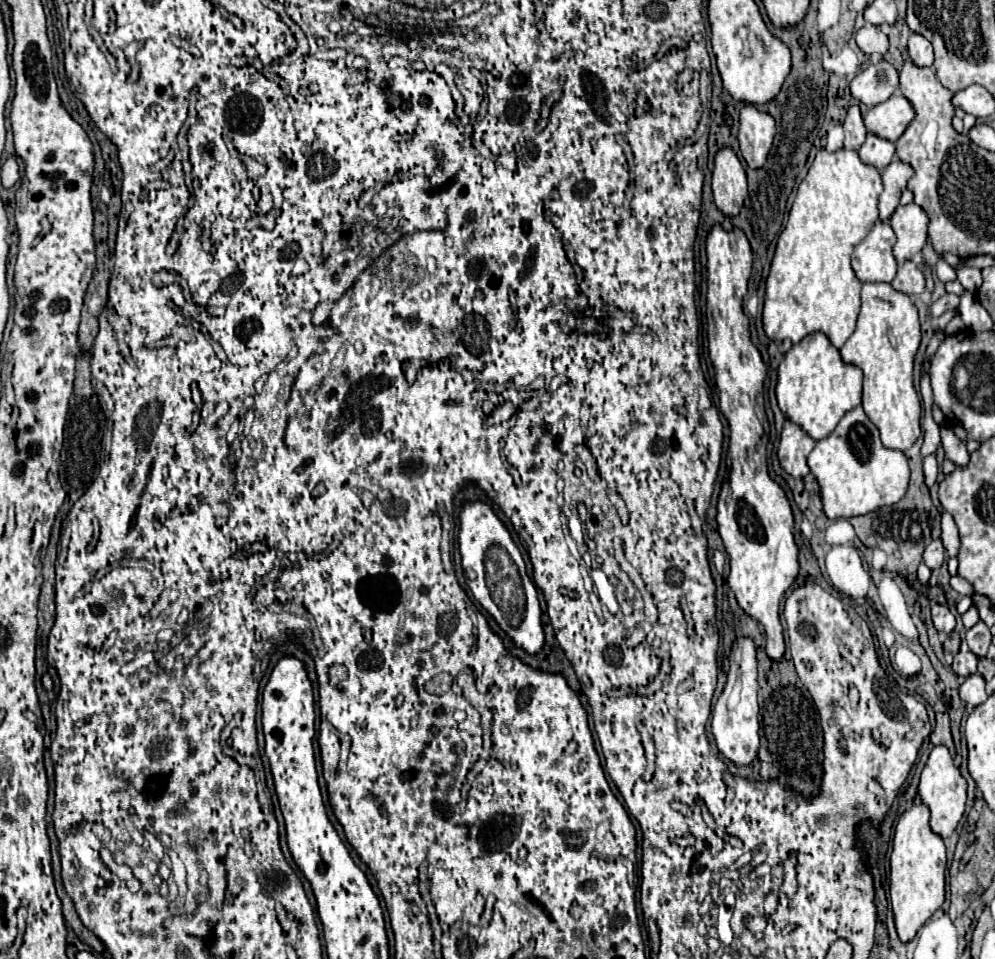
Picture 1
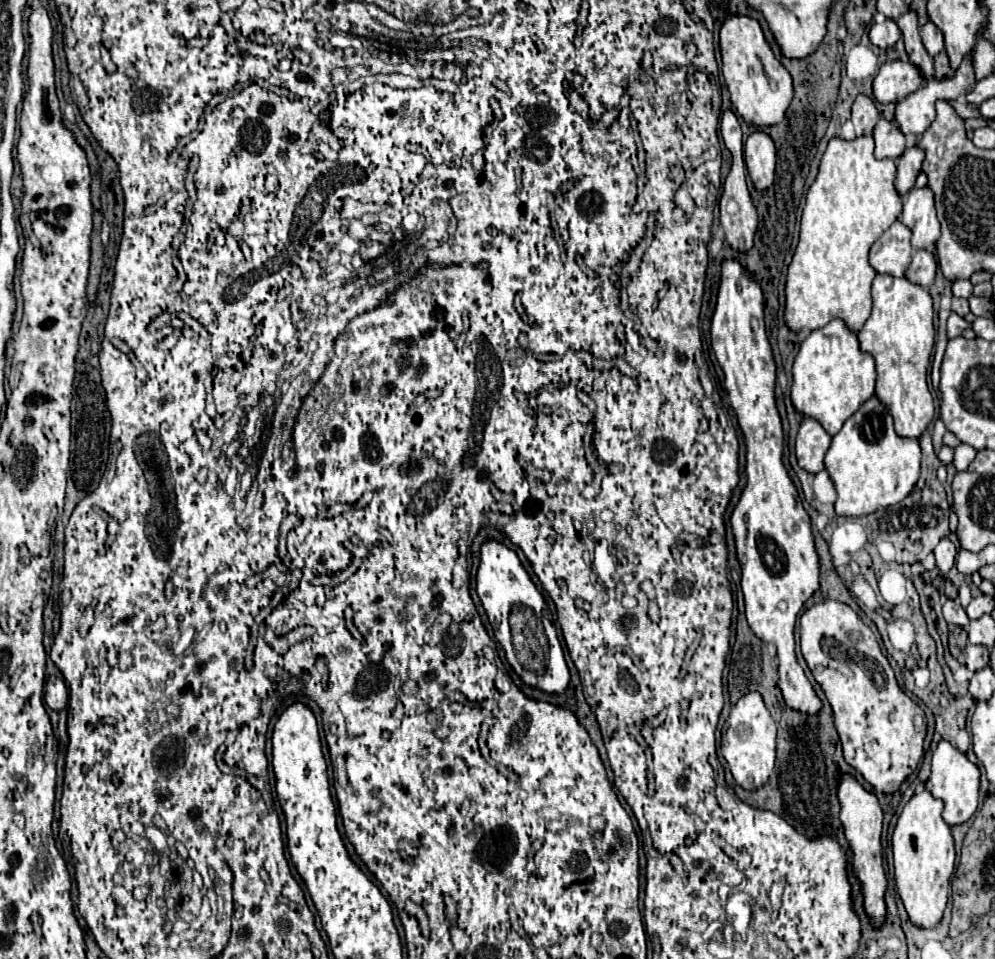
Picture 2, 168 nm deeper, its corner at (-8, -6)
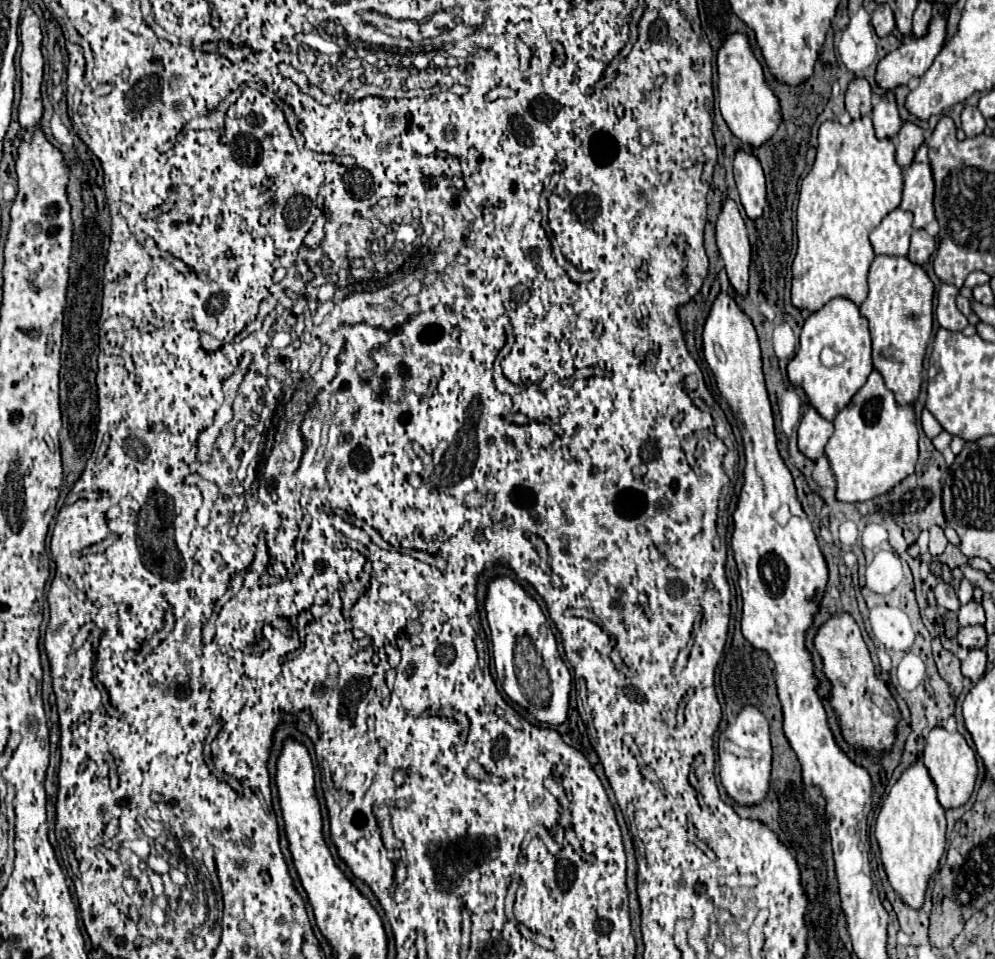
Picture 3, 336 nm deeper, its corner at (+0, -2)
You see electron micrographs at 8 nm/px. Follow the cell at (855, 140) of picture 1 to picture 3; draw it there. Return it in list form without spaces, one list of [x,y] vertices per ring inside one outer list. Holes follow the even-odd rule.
[[[858,77],[848,85],[846,111],[852,115],[852,119],[860,119],[872,111],[872,87],[866,79]]]

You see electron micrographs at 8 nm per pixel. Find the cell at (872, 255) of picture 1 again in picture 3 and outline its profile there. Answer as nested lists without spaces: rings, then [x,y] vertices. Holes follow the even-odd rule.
[[[900,207],[890,211],[870,235],[874,253],[898,257],[906,255],[910,245],[910,233],[912,233],[912,213],[902,211]]]

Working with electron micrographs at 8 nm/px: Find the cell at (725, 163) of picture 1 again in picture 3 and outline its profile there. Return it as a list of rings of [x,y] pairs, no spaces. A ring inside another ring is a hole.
[[[726,201],[722,205],[722,213],[718,217],[716,227],[716,243],[720,249],[720,257],[724,261],[724,269],[728,273],[730,285],[742,297],[748,295],[748,267],[750,267],[750,241],[746,233],[744,219],[734,201]]]

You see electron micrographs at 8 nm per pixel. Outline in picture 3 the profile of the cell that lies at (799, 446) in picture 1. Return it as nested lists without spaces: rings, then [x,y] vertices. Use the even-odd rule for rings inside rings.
[[[808,407],[802,415],[800,427],[798,427],[798,447],[800,451],[810,457],[812,461],[820,459],[824,455],[824,445],[832,437],[834,425],[832,421],[826,421],[814,407]]]

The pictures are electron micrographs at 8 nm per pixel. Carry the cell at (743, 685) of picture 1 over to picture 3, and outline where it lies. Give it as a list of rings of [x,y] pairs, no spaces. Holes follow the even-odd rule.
[[[744,707],[736,721],[732,721],[720,735],[720,779],[732,801],[744,807],[760,805],[768,795],[770,785],[770,727],[768,719],[756,707]]]

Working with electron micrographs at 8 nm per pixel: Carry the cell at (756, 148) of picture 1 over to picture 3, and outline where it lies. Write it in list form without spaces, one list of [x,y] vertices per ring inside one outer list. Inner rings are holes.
[[[738,151],[734,159],[734,179],[746,217],[758,219],[766,205],[766,185],[760,161],[752,153]]]

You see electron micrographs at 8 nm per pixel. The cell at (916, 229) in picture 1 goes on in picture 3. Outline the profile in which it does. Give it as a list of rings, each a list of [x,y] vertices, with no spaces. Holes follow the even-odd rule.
[[[912,161],[904,169],[904,193],[900,207],[914,213],[916,229],[924,229],[934,219],[934,179],[928,163]]]

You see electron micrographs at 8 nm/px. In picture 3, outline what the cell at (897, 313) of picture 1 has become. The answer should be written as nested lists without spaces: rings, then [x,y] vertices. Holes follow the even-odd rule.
[[[876,255],[870,275],[870,291],[860,305],[860,313],[870,323],[874,367],[880,369],[884,383],[900,403],[914,403],[922,385],[922,363],[932,335],[932,299],[934,283],[922,265],[912,263],[908,257]]]

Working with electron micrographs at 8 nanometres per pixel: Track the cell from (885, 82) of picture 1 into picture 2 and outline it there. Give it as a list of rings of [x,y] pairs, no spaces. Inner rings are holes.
[[[888,61],[880,67],[878,75],[874,77],[872,91],[878,103],[896,103],[910,93],[918,91],[922,87],[924,79],[920,77],[918,69],[908,61]]]

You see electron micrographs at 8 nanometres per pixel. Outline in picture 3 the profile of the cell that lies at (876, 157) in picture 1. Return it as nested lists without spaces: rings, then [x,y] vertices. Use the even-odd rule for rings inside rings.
[[[886,91],[884,95],[880,95],[874,103],[872,109],[872,121],[874,121],[874,129],[878,137],[896,137],[902,119],[896,107],[896,97],[894,91]]]

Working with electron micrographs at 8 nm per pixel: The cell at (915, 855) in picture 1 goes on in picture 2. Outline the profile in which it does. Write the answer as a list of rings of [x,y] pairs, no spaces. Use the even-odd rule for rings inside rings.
[[[926,789],[916,793],[902,809],[892,835],[892,853],[896,891],[908,911],[910,923],[922,929],[936,927],[948,905],[956,853],[950,827],[942,819],[942,801],[934,799]]]

